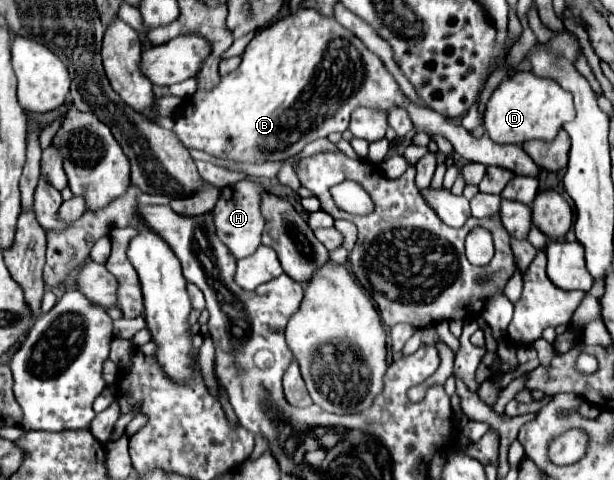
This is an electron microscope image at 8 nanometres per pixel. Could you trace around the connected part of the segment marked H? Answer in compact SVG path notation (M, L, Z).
M251 180L237 182L235 192L233 192L233 186L225 186L221 190L221 198L215 206L217 236L221 238L221 242L225 242L225 246L231 250L231 254L235 258L251 256L257 250L257 246L261 244L261 232L263 232L263 226L265 226L265 220L261 218L261 212L259 212L261 192L265 192L265 188L257 182L251 182Z

